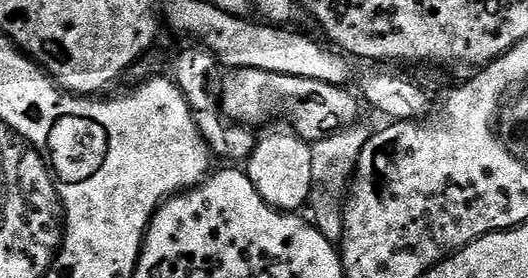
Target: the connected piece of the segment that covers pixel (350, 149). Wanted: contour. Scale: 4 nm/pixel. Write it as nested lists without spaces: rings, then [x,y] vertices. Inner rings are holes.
[[[360,122],[354,128],[347,128],[343,132],[335,133],[328,140],[317,140],[311,144],[311,153],[313,154],[313,182],[315,185],[311,188],[309,212],[312,212],[310,215],[313,217],[316,230],[330,244],[336,246],[343,243],[344,222],[341,200],[339,204],[338,198],[335,197],[335,191],[343,183],[346,185],[352,179],[355,162],[358,160],[361,150],[369,142],[369,138],[373,135],[372,129],[367,129],[365,124]]]

